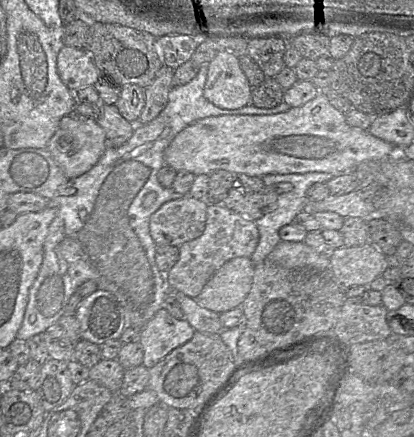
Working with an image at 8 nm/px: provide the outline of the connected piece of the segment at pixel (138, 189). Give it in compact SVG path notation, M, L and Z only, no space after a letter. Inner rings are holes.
M209 63L202 64L198 74L189 83L173 86L165 108L156 118L145 124L135 124L132 136L123 145L118 148L107 148L89 171L74 178L72 185L76 190L75 194L58 196L48 201L48 206L55 208L57 213L49 226L44 242L43 262L29 290L28 303L23 322L17 332L17 339L27 341L57 324L58 320L64 316L71 296L88 280L95 281L98 290L107 290L115 296L123 311L125 327L141 330L163 307L165 296L170 289L166 283L165 274L160 272L156 265L157 245L150 235L149 221L151 215L165 202L188 196L177 193L171 187L163 187L158 181L157 173L165 165L166 148L184 129L181 129L181 126L199 116L203 119L222 115L274 115L291 108L285 102L272 109L258 108L253 104L236 110L221 109L215 106L204 96L208 66ZM149 193L155 193L156 199L151 206L144 207L143 199Z

